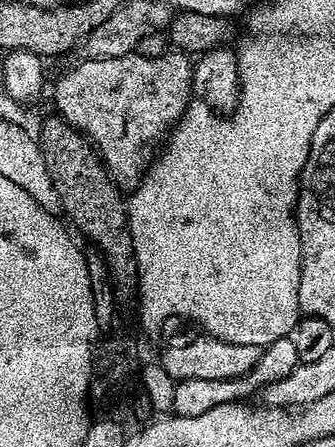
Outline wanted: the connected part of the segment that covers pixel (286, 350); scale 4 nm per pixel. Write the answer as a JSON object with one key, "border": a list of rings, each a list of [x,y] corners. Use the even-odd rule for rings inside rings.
{"border":[[[285,336],[276,342],[267,344],[262,349],[260,362],[248,374],[244,374],[240,378],[220,378],[220,382],[214,381],[213,378],[188,378],[177,381],[172,407],[173,415],[196,418],[196,414],[204,414],[207,410],[216,410],[216,406],[249,401],[249,396],[254,395],[255,397],[272,382],[280,382],[280,378],[288,378],[288,374],[292,374],[292,370],[296,370],[298,366],[296,342],[290,336]]]}

